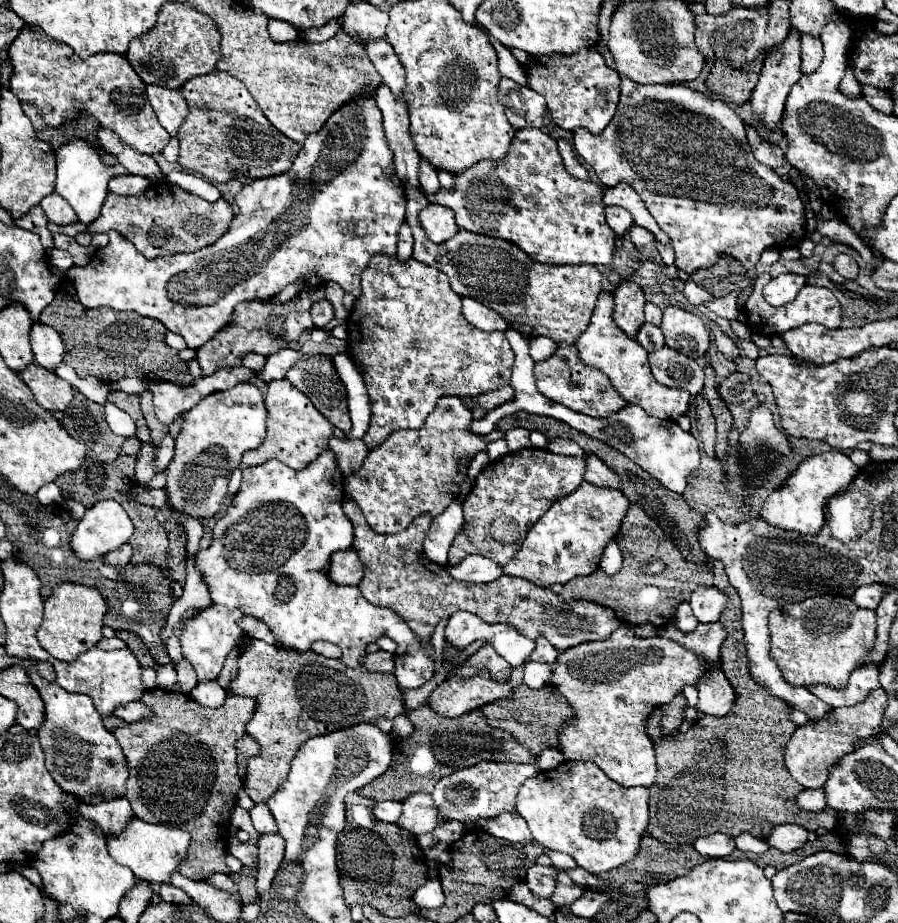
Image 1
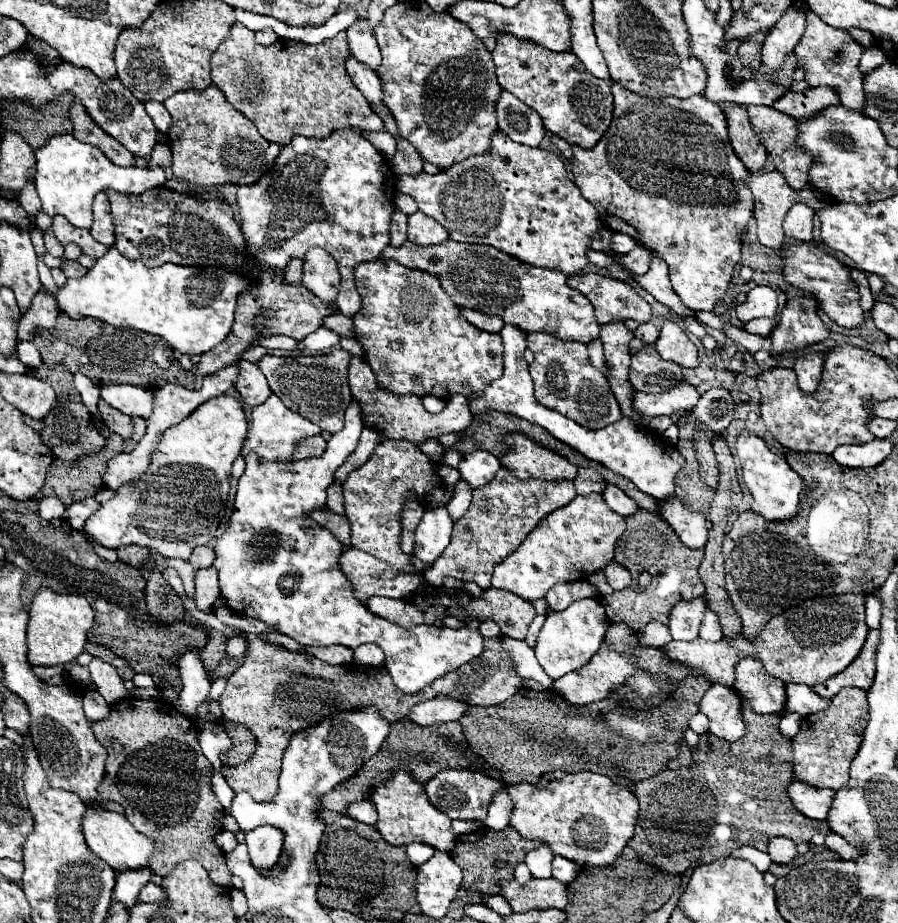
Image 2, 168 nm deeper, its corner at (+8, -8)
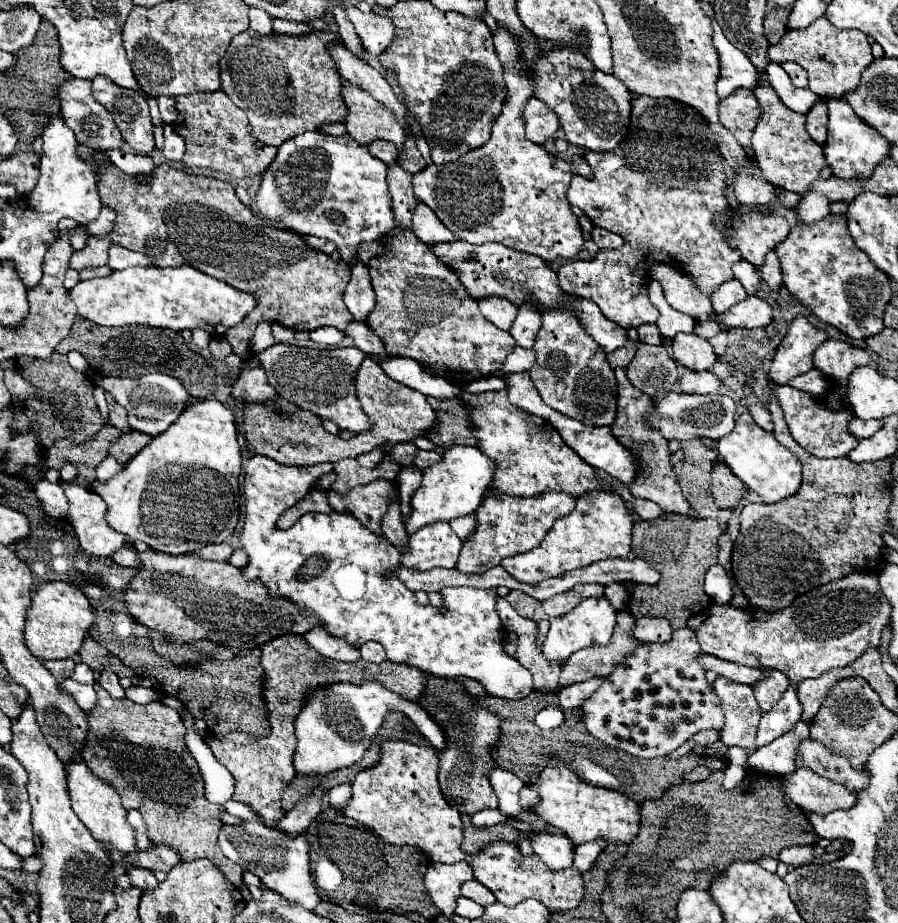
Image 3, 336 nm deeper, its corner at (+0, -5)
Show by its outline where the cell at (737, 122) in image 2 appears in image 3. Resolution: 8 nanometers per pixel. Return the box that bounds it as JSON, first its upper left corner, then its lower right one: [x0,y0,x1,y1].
[720,89,758,151]

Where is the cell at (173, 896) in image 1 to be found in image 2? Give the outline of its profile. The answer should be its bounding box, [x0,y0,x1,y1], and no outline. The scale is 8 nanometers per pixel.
[138,882,164,904]

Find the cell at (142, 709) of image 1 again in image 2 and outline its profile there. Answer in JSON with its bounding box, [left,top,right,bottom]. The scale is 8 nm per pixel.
[82,692,110,720]

